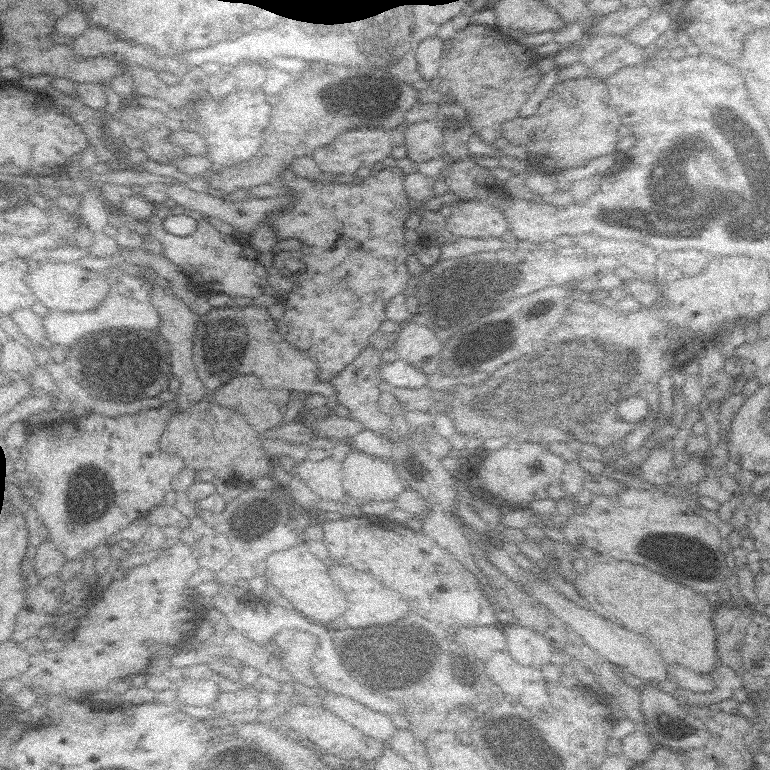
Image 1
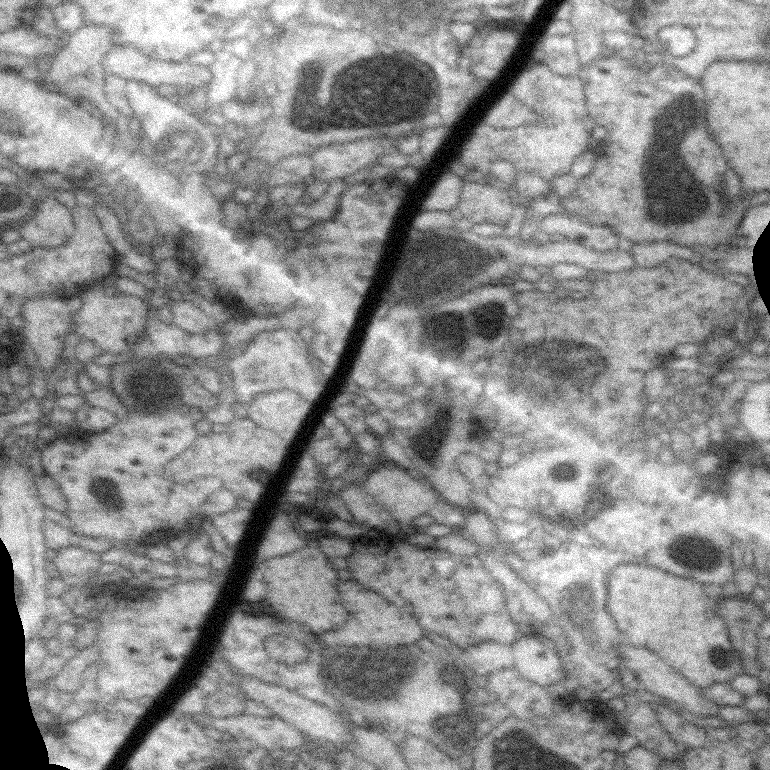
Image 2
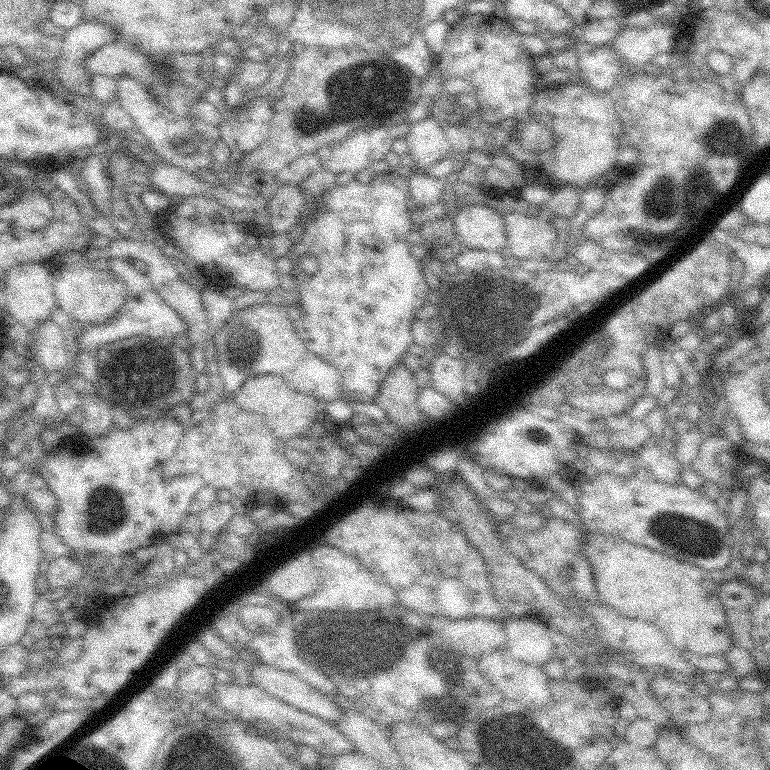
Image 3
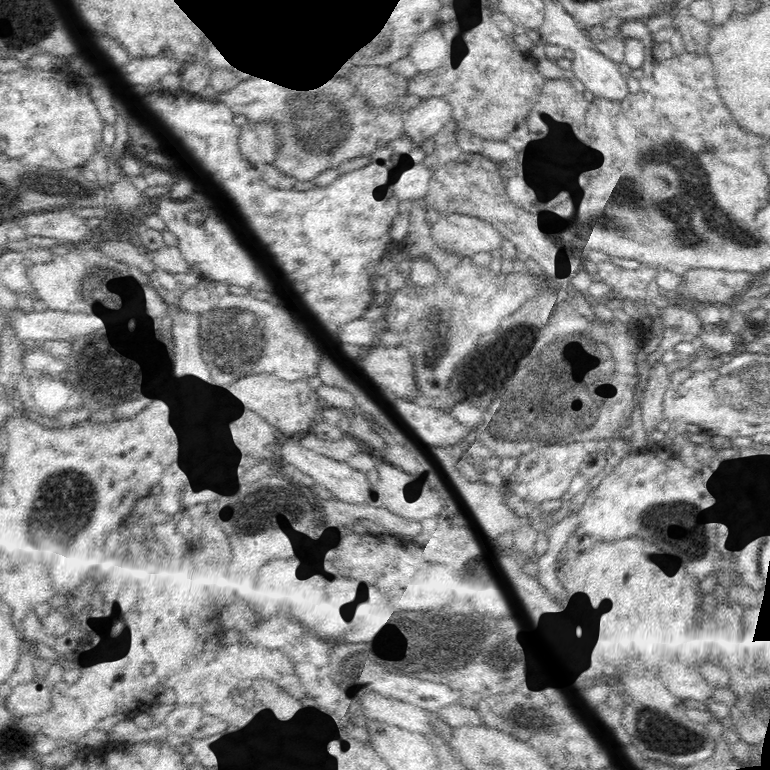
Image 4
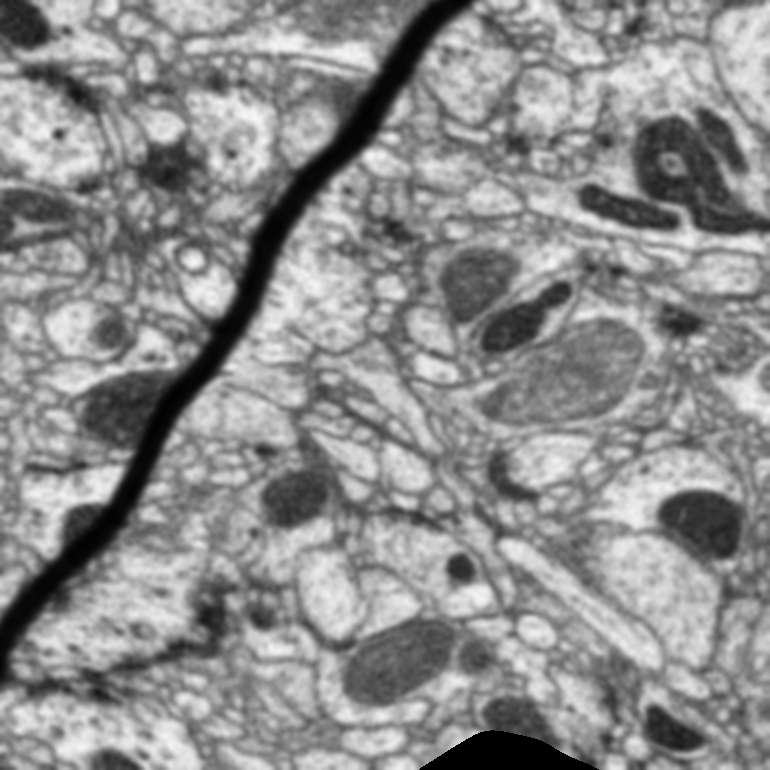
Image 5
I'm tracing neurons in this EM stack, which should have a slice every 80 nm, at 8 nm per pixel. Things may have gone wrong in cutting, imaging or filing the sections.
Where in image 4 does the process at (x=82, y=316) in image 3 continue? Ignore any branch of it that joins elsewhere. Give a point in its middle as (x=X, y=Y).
(x=82, y=280)

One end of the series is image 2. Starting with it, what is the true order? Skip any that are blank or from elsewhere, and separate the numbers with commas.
2, 3, 1, 5, 4

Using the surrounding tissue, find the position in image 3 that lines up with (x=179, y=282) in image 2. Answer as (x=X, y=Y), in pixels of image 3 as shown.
(x=167, y=259)

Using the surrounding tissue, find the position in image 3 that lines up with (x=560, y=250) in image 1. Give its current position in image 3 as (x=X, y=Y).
(x=562, y=269)

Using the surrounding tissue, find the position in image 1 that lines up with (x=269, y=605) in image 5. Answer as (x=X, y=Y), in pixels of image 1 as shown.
(x=250, y=595)

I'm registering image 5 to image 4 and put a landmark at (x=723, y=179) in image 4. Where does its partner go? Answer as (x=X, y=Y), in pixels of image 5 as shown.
(x=728, y=157)

